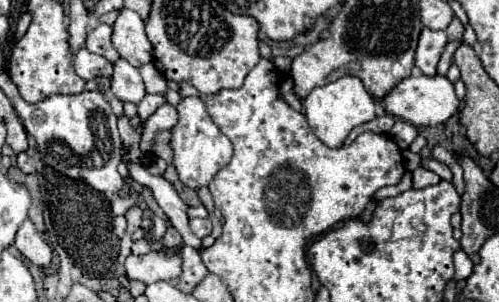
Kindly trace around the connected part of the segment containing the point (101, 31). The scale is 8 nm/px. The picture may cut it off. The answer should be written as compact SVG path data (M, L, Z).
M99 23L89 35L87 35L87 43L85 49L97 55L103 55L107 61L115 63L119 59L119 53L115 51L115 47L111 45L111 27L105 23Z

